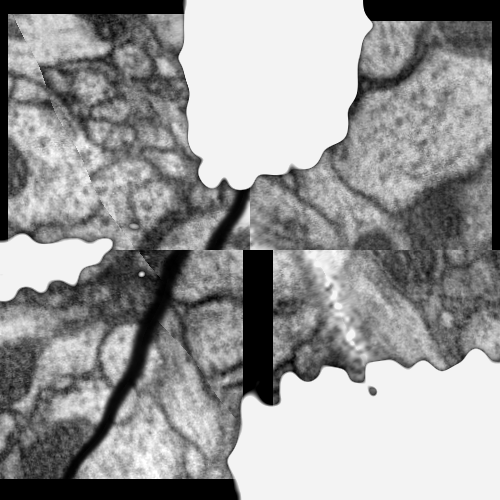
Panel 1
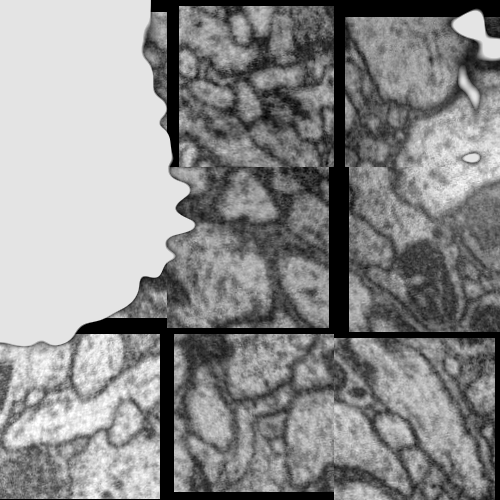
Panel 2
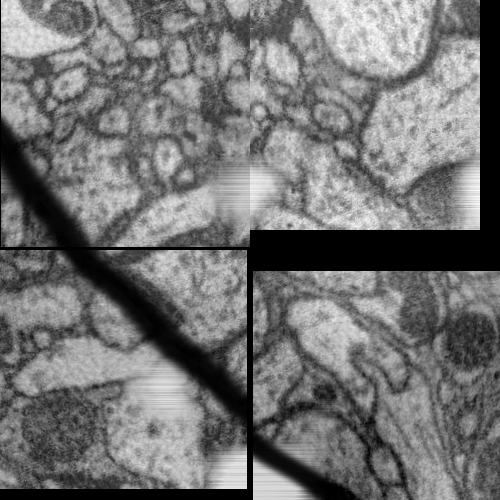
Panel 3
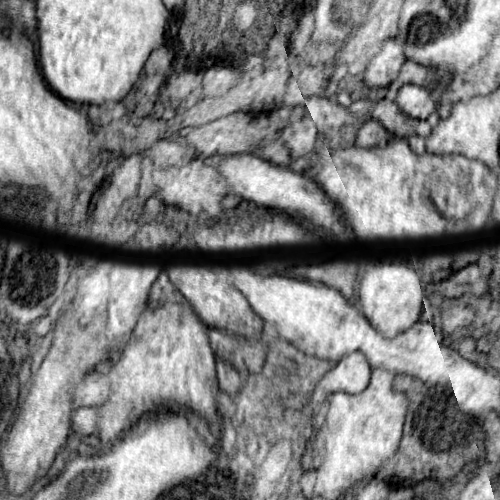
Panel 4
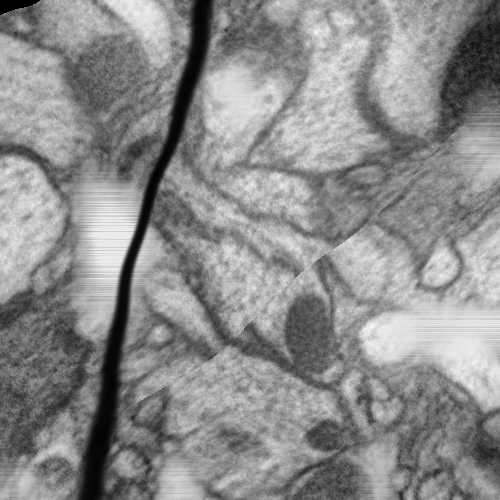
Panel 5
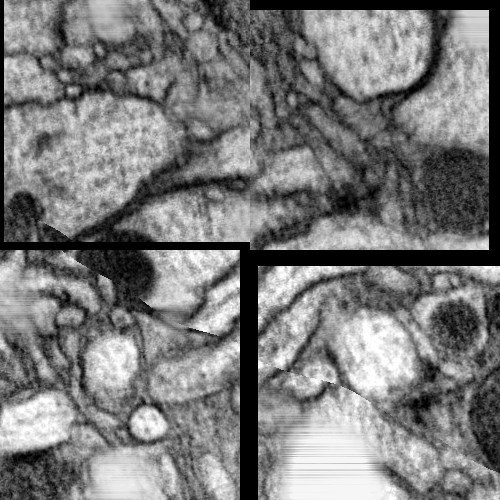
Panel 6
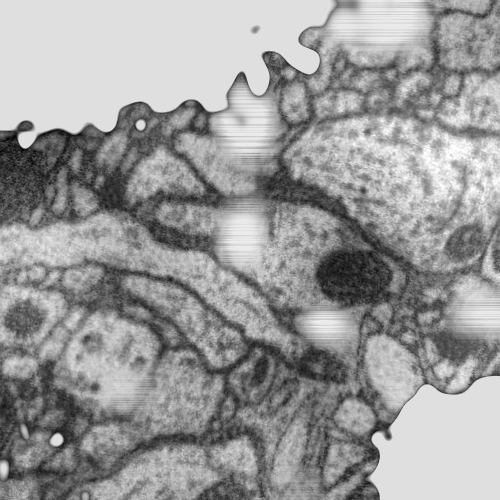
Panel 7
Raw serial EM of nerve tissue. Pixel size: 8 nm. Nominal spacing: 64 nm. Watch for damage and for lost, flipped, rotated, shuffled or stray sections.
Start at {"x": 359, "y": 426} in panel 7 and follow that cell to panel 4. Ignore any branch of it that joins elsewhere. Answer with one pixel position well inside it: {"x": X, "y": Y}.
{"x": 352, "y": 375}

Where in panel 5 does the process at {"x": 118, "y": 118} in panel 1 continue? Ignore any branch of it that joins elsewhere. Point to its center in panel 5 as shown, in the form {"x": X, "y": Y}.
{"x": 131, "y": 434}

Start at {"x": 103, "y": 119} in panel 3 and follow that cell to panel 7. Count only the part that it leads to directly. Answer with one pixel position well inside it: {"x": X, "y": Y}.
{"x": 381, "y": 96}

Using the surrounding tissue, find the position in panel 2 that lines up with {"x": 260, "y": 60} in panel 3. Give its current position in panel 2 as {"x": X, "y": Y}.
{"x": 313, "y": 84}

